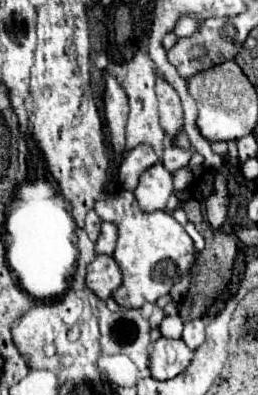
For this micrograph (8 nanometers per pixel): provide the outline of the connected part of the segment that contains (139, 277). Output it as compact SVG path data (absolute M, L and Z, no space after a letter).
M119 190L95 204L95 212L101 220L117 226L117 248L115 262L123 272L123 284L113 292L119 306L141 308L147 302L155 302L159 296L169 294L169 290L189 272L195 262L193 240L185 228L165 210L143 212L129 190Z

